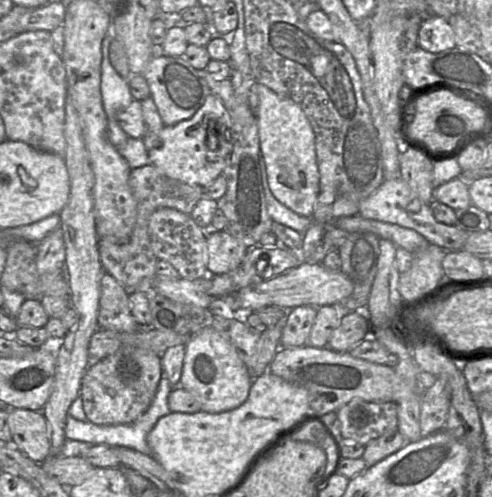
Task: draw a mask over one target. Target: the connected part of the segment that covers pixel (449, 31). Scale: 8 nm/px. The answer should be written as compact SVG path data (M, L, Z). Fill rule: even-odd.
M436 15L426 17L419 28L418 47L431 53L455 48L455 33L448 20Z

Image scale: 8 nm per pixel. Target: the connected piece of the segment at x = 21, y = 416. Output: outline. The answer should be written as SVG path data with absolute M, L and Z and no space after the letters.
M9 409L12 441L28 458L41 464L51 455L48 423L41 411Z

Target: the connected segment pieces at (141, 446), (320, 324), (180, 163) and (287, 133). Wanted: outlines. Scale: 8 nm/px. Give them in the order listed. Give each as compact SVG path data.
M162 370L162 376L153 401L146 412L143 413L137 420L130 424L98 425L89 420L80 421L68 415L64 430L65 436L67 439L87 442L90 445L104 444L109 446L122 446L134 449L147 455L152 455L150 446L147 442L147 435L161 417L171 413L168 405L168 396L172 389L173 387L167 378L167 375Z
M325 305L319 307L317 311L316 319L311 328L311 332L307 344L305 345L309 345L316 348L326 347L332 332L341 324L341 320L343 316L345 316L349 312L355 312L355 311L349 311L338 305Z
M210 93L191 118L164 126L160 140L159 147L148 151L150 163L172 179L206 187L219 175L223 175L232 151L234 135L230 114L221 98Z
M256 82L259 105L256 112L261 155L272 194L295 213L312 217L319 194L320 174L315 150L315 134L301 107Z

